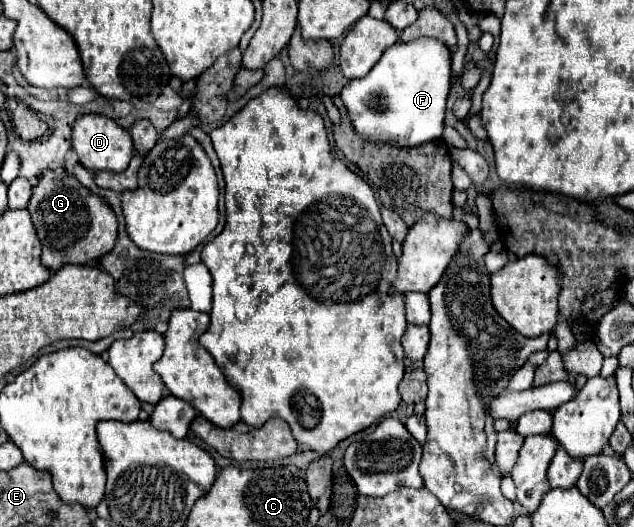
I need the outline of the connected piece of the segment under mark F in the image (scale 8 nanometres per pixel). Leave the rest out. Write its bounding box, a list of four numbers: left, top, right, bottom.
[341,37,451,147]

